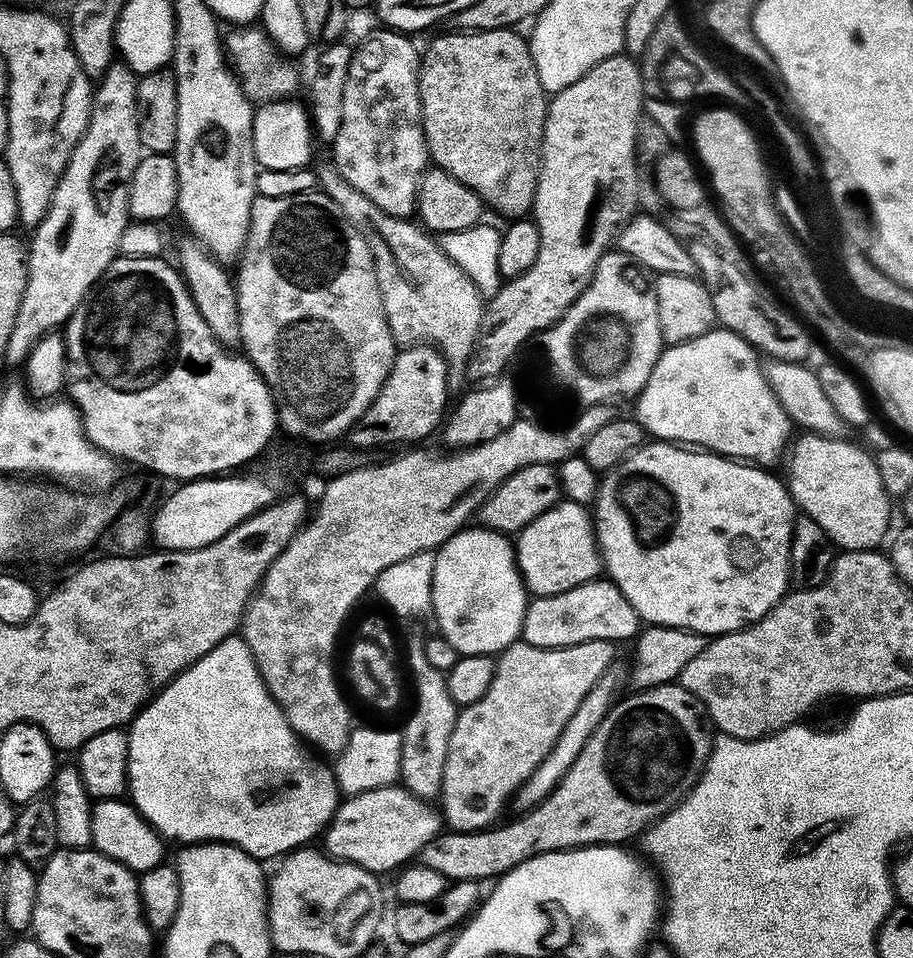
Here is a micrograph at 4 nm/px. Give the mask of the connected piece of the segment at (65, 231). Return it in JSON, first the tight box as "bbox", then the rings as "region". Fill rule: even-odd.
{"bbox":[3,60,144,365],"region":[[[116,60],[104,72],[93,91],[91,116],[87,128],[78,146],[71,152],[67,168],[52,195],[47,214],[33,229],[32,241],[29,239],[26,244],[28,253],[26,290],[18,306],[18,318],[14,318],[14,330],[10,330],[10,342],[3,357],[7,363],[23,365],[31,348],[41,337],[65,325],[84,300],[85,294],[119,255],[122,231],[130,222],[129,182],[144,152],[138,134],[137,79],[137,75],[130,70],[128,64]]]}

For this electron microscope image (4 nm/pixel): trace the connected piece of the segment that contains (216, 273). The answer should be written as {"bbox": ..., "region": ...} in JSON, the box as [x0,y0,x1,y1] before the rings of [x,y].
{"bbox":[176,238,240,350],"region":[[[187,238],[176,248],[178,271],[184,277],[184,285],[188,287],[190,298],[202,314],[206,326],[210,326],[210,334],[225,348],[232,350],[240,344],[240,323],[238,322],[238,302],[236,301],[236,286],[223,263],[217,260],[199,240]]]}

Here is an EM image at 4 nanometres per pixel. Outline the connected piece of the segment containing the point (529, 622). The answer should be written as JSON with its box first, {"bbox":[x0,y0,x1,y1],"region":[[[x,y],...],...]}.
{"bbox":[522,578,641,648],"region":[[[597,578],[587,580],[582,586],[574,586],[574,590],[566,590],[562,594],[529,599],[528,608],[524,611],[522,640],[523,643],[539,648],[565,648],[591,640],[621,642],[620,640],[629,639],[628,641],[631,641],[641,631],[641,628],[640,616],[634,610],[634,606],[630,606],[630,602],[626,602],[622,590],[618,590],[618,586],[607,578]]]}

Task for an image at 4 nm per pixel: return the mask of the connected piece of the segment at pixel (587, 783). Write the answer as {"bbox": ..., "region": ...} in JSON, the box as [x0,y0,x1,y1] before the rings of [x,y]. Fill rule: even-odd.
{"bbox":[419,682,714,882],"region":[[[679,682],[641,688],[631,694],[633,696],[617,699],[606,718],[602,718],[598,730],[594,730],[586,746],[582,746],[582,754],[574,758],[574,766],[570,766],[555,790],[541,804],[528,812],[513,815],[513,820],[505,819],[499,826],[484,828],[481,832],[441,831],[422,849],[419,863],[430,866],[430,870],[438,870],[438,874],[450,882],[487,882],[542,854],[592,848],[596,844],[627,845],[627,840],[634,839],[636,835],[637,839],[671,808],[677,808],[704,773],[708,755],[712,752],[714,732],[706,723],[704,705]]]}

